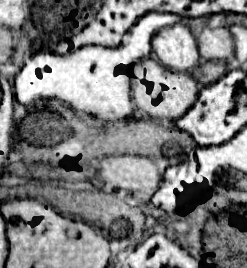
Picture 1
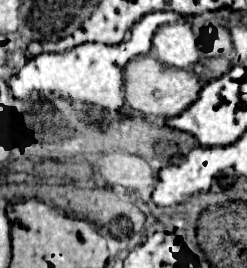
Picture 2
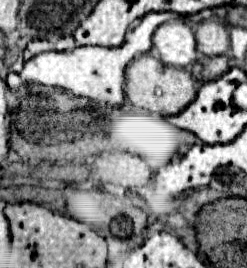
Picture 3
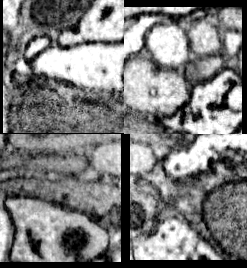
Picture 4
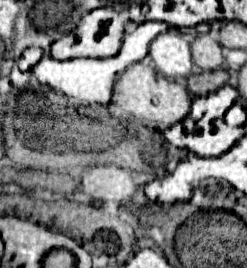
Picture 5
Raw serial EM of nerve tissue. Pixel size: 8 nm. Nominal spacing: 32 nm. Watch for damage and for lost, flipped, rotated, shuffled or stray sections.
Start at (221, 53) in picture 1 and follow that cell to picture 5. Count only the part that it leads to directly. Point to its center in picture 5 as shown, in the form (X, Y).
(207, 55)

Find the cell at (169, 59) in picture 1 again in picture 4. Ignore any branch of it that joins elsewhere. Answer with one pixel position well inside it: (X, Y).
(170, 45)

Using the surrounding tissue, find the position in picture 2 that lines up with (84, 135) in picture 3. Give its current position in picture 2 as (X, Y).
(84, 132)

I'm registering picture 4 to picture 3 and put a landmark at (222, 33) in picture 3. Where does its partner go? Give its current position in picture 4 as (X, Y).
(215, 34)

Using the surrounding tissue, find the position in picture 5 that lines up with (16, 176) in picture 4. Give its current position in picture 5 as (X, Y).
(9, 193)

